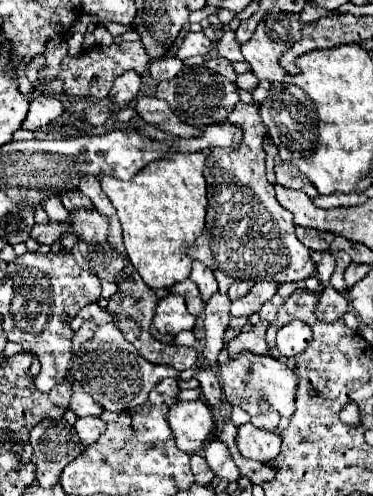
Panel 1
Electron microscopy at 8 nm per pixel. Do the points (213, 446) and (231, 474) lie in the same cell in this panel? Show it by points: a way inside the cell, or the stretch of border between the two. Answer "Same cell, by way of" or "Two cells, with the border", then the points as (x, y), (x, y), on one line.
Same cell, by way of (221, 473)

